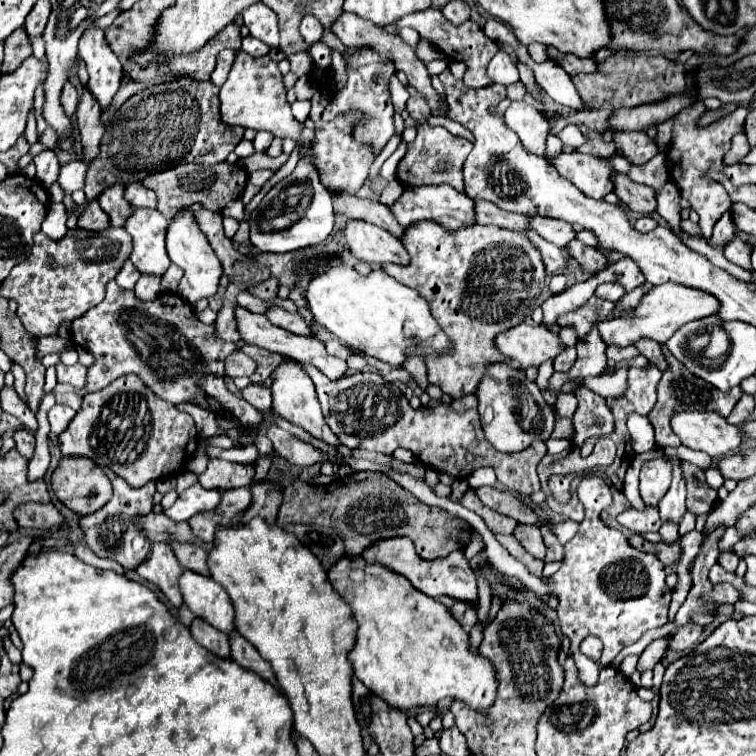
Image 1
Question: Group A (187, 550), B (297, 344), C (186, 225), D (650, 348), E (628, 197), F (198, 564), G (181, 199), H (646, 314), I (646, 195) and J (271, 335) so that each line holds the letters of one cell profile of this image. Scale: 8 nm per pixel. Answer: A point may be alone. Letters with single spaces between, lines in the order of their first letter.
A F
B J
C
D
E I
G
H

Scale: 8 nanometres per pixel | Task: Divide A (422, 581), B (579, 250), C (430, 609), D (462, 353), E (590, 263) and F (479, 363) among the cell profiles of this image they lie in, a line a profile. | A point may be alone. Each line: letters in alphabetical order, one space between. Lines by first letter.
A
B E
C
D F

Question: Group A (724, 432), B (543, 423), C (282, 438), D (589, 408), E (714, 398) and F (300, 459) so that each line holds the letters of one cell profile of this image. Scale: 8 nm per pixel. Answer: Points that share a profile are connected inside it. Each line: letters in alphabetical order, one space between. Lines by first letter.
A
B
C F
D
E

